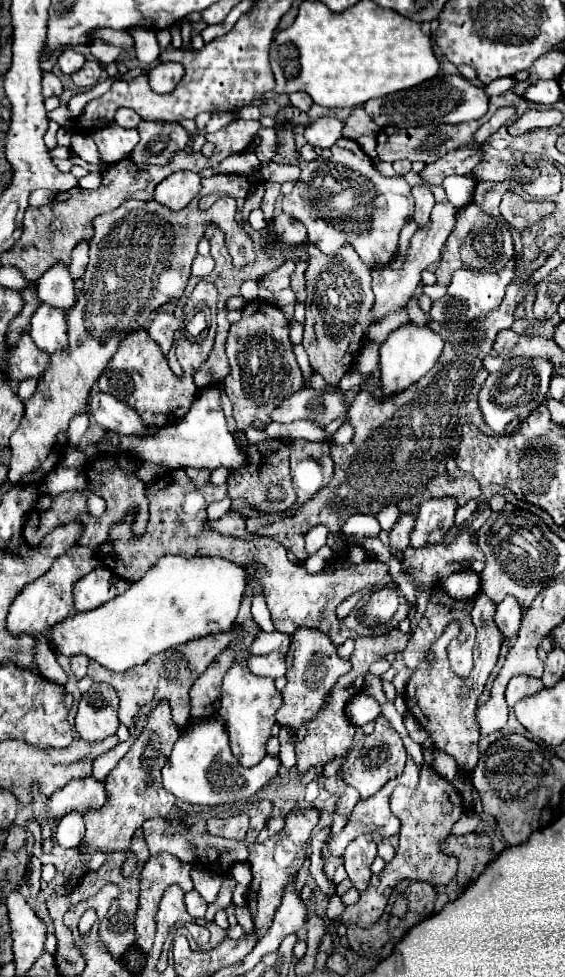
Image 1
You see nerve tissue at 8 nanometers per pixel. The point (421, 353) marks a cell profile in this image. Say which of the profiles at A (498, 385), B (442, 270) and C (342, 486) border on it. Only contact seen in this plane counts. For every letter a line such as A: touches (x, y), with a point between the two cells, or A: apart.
A: apart
B: apart
C: touches (417, 379)

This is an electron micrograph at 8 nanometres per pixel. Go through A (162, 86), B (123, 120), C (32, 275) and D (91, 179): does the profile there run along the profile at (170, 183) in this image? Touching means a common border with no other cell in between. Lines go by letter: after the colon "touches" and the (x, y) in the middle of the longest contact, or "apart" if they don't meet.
A: apart
B: apart
C: touches (173, 173)
D: apart

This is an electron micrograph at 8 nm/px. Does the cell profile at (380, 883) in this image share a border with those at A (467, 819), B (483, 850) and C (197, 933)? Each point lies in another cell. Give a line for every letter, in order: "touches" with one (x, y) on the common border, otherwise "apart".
A: touches (456, 821)
B: touches (449, 855)
C: apart

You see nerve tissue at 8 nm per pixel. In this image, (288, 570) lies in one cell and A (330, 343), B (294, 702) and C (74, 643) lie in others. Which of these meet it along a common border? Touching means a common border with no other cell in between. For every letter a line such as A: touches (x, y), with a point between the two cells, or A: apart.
A: apart
B: touches (317, 630)
C: touches (195, 557)

